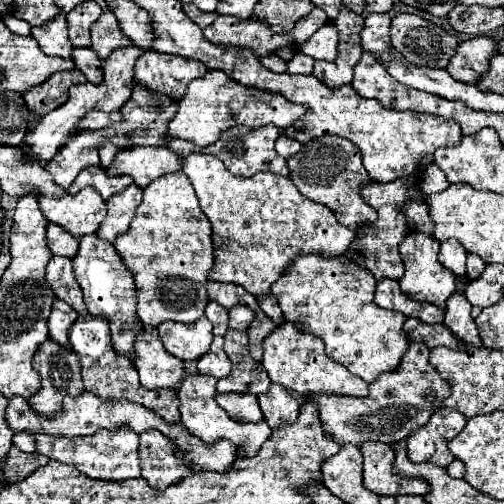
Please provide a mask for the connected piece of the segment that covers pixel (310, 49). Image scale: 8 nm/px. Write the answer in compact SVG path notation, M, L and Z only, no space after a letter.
M327 22L309 38L309 42L301 44L299 50L315 60L333 62L337 58L337 44L339 44L339 32L331 22Z

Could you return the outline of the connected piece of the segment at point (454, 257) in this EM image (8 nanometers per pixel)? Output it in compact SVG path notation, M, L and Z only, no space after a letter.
M443 240L441 242L439 262L443 266L447 266L449 270L453 270L457 276L465 274L465 258L467 258L467 252L465 252L465 248L461 248L461 244L457 240Z

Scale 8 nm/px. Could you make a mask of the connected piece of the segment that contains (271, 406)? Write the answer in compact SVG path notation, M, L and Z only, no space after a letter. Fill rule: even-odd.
M271 384L271 388L259 396L259 406L269 428L277 428L285 422L297 420L299 402L281 386Z

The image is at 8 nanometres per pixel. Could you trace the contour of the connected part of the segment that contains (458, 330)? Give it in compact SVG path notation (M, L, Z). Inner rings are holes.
M455 292L449 300L447 300L447 308L445 308L445 320L443 324L457 336L463 336L463 340L471 342L475 347L483 347L483 343L479 334L477 334L477 326L475 320L471 318L471 304L465 300L463 292Z

